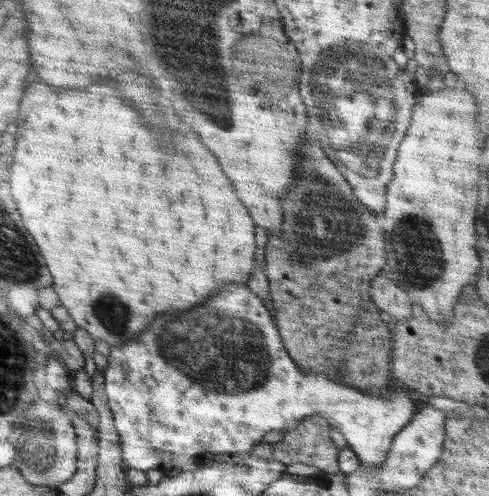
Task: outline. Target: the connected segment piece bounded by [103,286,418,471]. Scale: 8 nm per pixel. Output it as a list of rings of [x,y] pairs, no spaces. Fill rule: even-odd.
[[[230,286],[208,300],[208,304],[190,312],[164,314],[162,318],[156,318],[152,328],[140,334],[134,344],[128,344],[128,348],[111,349],[108,366],[103,372],[104,392],[119,434],[122,458],[129,467],[137,470],[158,468],[164,471],[164,462],[170,466],[168,462],[172,462],[174,456],[182,456],[188,450],[192,450],[190,456],[196,456],[194,452],[248,453],[262,441],[266,432],[290,432],[304,417],[314,414],[326,418],[331,427],[342,433],[364,469],[374,469],[384,463],[394,436],[418,411],[416,400],[410,397],[408,389],[402,392],[396,388],[388,397],[380,397],[339,385],[324,375],[309,378],[308,374],[302,373],[285,350],[272,311],[246,286]]]

